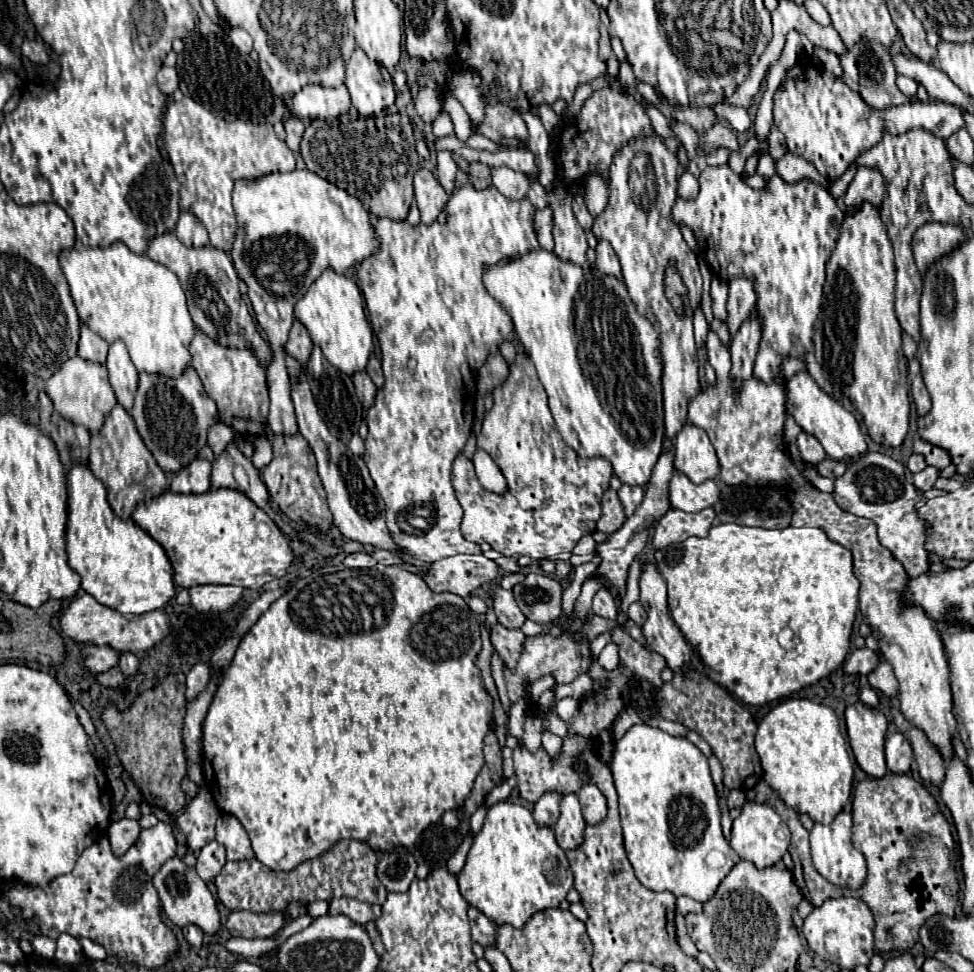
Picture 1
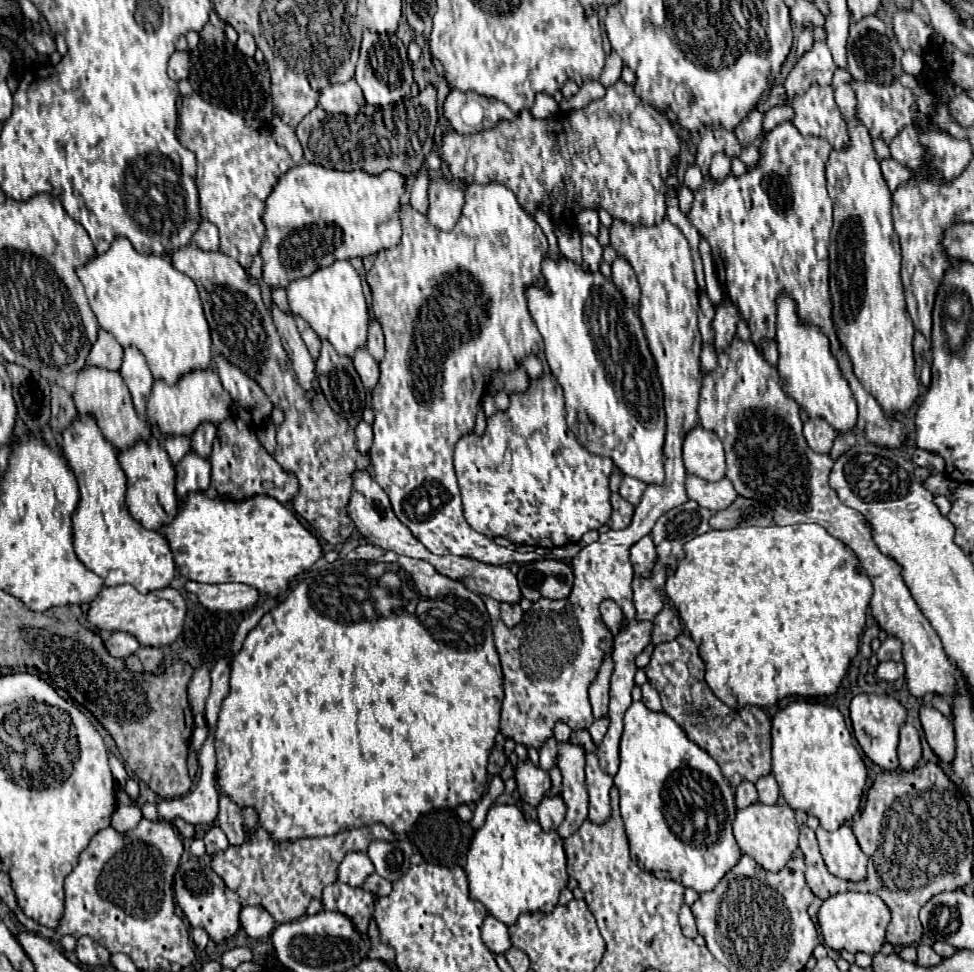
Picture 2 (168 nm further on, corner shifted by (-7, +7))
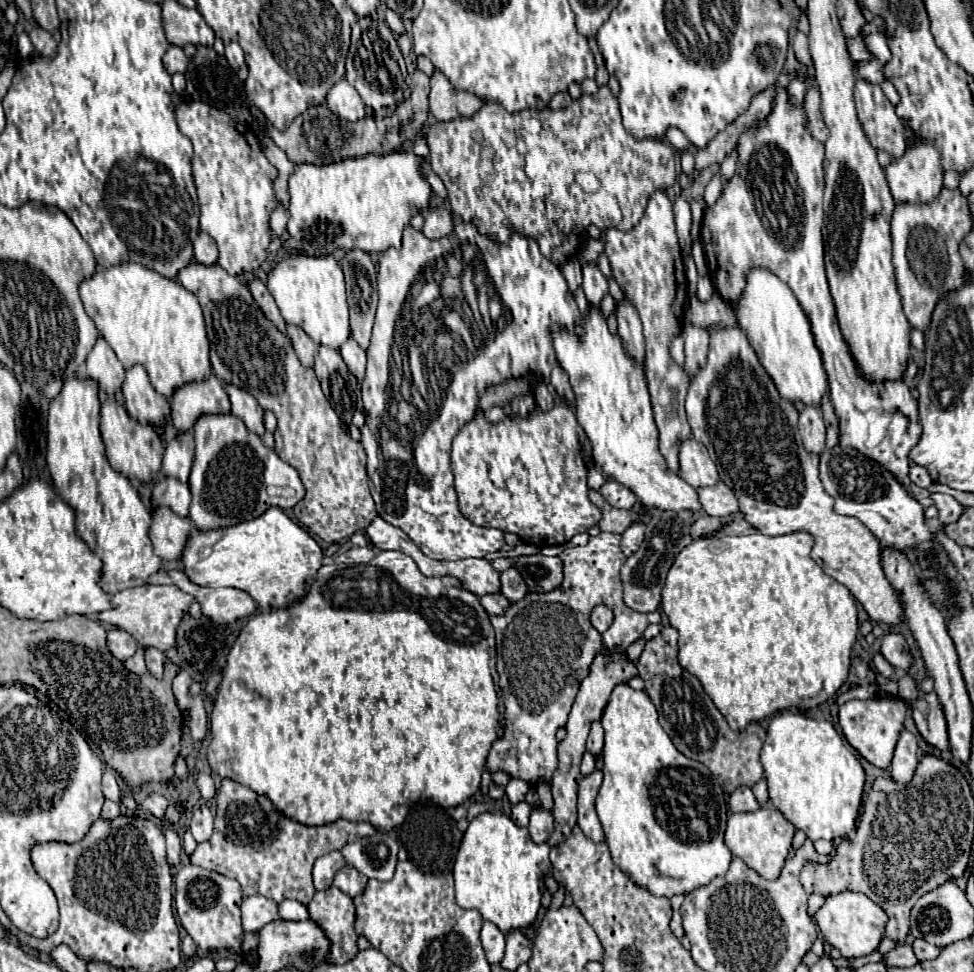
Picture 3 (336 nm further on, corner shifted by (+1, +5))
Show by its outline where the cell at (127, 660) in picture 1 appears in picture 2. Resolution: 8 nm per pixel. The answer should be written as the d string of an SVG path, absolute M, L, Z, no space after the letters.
M142 646L136 654L142 660L146 672L154 672L162 664L162 660L164 660L164 654L162 654L160 648L146 648L146 646Z

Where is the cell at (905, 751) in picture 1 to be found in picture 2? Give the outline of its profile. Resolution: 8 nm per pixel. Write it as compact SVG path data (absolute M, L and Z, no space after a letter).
M904 724L900 728L900 746L898 746L898 758L900 758L900 768L902 770L912 770L918 760L922 758L922 746L920 746L920 736L912 724Z

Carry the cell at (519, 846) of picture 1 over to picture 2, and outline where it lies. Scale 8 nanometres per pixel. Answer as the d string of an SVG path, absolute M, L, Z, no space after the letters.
M494 804L486 822L476 830L466 856L470 900L482 902L500 922L512 926L524 912L552 912L558 894L566 888L566 854L556 832L542 832L540 824L526 820L516 806Z

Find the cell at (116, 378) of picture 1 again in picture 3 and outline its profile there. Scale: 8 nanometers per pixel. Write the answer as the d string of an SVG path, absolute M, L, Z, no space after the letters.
M140 364L126 370L122 392L126 398L126 410L136 422L166 424L166 418L170 414L168 400L152 388L146 370Z

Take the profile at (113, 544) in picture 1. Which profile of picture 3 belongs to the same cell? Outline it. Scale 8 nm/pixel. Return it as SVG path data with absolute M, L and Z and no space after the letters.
M68 378L60 396L50 402L46 460L54 488L76 512L78 536L102 560L102 590L116 594L148 584L148 578L162 568L162 558L154 554L148 538L148 508L142 504L130 480L118 474L106 460L98 430L98 408L100 400L94 382L90 378Z

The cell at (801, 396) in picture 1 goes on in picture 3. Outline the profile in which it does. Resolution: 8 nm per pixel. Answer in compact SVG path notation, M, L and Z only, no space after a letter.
M752 268L746 290L734 310L740 328L748 336L750 346L758 354L766 374L770 374L772 382L778 386L782 398L820 408L822 398L828 394L828 378L822 366L822 354L810 330L810 320L794 298L794 292L770 270Z

